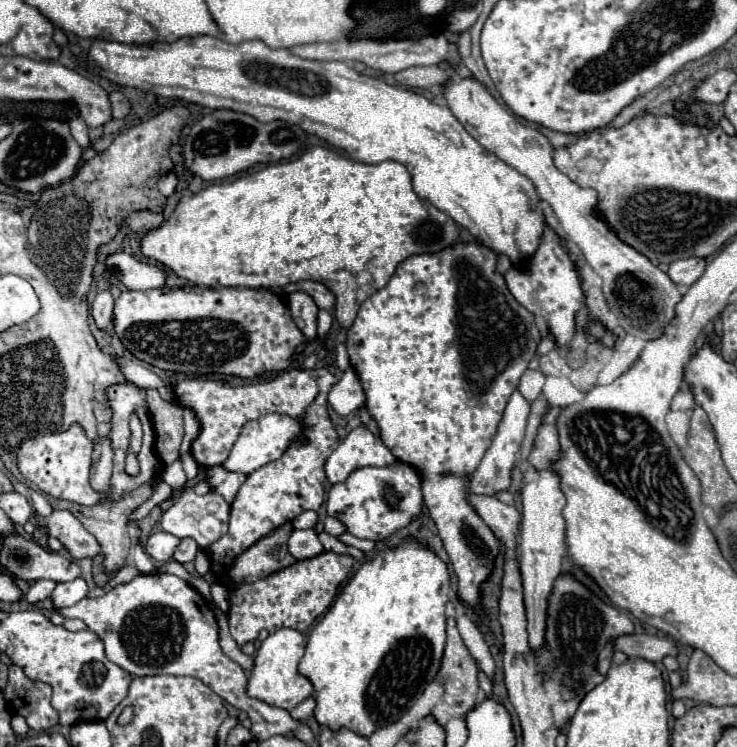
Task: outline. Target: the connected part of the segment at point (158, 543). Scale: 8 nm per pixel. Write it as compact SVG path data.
M158 531L158 533L152 533L146 541L146 553L154 559L154 561L160 561L160 563L166 563L168 559L172 559L174 555L174 549L178 547L180 539L170 535L170 533L164 533L164 531Z

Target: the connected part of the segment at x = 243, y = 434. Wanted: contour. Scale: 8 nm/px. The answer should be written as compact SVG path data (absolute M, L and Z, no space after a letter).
M272 413L272 415L264 415L260 419L248 421L242 427L242 431L240 431L240 435L238 435L238 439L236 439L236 443L232 447L232 451L230 451L230 455L228 455L226 463L224 463L224 469L248 475L254 469L258 469L258 467L262 467L262 465L266 465L270 461L280 459L282 453L288 449L288 445L298 437L302 437L302 423L288 417L288 415Z

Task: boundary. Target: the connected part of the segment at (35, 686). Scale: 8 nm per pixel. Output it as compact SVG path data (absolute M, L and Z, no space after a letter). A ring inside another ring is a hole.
M18 665L8 667L8 685L4 689L6 705L12 713L24 715L30 729L42 731L58 725L58 711L50 705L52 689L42 681L32 681Z

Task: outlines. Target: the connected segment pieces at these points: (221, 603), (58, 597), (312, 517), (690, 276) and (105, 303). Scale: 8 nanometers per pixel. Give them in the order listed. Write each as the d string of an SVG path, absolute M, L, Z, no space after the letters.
M214 583L210 595L212 595L212 603L218 603L218 609L220 609L224 615L228 615L228 607L230 607L228 595L230 595L230 589L228 589L226 585L222 585L222 583Z
M74 579L74 581L68 581L68 583L58 583L56 589L50 595L50 599L52 599L50 621L54 625L62 625L64 623L64 617L58 611L64 609L64 607L74 605L80 599L84 599L86 593L88 593L88 585L86 585L84 579Z
M304 511L292 521L292 527L294 529L314 529L316 521L318 521L318 515L314 511Z
M690 257L690 259L674 261L668 269L668 275L676 285L692 285L704 273L704 267L706 267L706 259Z
M100 291L92 303L92 317L100 329L110 329L112 325L114 297L110 291Z

